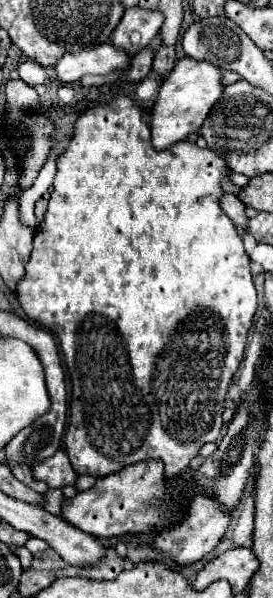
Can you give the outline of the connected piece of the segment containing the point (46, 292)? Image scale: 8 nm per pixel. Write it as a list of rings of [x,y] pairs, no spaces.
[[[117,97],[109,105],[99,105],[77,117],[75,133],[71,135],[69,145],[57,163],[57,175],[53,179],[53,193],[45,219],[35,229],[33,253],[25,265],[25,279],[17,285],[17,299],[27,317],[53,331],[59,337],[63,349],[71,379],[71,405],[69,425],[65,431],[65,453],[75,473],[105,477],[127,465],[159,459],[165,463],[165,477],[173,479],[191,465],[191,459],[197,457],[201,445],[219,439],[223,425],[221,415],[225,409],[225,393],[243,359],[247,331],[257,311],[257,291],[251,281],[249,259],[243,249],[241,235],[235,229],[233,221],[219,207],[219,197],[223,195],[221,179],[229,173],[231,171],[225,159],[221,159],[215,151],[201,149],[189,141],[175,143],[165,151],[155,151],[151,145],[151,129],[145,121],[145,113],[129,97]]]

